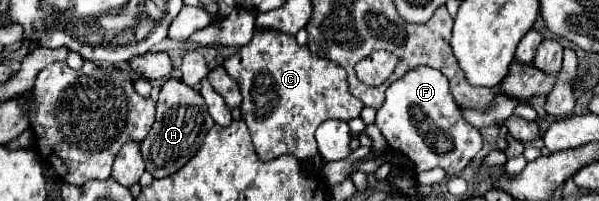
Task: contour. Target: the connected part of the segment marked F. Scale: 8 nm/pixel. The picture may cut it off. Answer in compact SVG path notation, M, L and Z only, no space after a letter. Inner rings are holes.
M429 67L411 69L389 85L385 105L377 111L375 123L385 135L389 147L401 151L415 165L417 173L441 167L453 177L465 169L465 165L481 151L483 145L479 129L461 117L461 109L449 93L445 75ZM425 119L435 127L425 127Z

